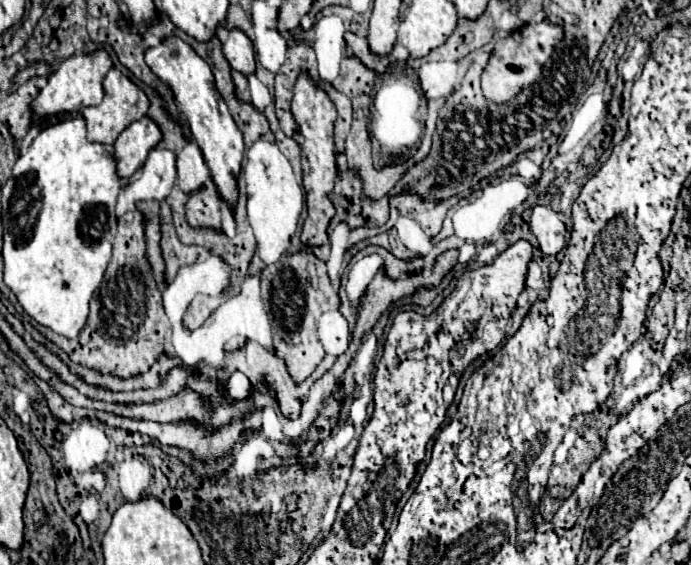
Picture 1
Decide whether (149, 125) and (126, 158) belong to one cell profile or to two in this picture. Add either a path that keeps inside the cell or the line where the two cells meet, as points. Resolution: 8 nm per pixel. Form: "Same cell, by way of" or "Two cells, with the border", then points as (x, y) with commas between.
Same cell, by way of (147, 142)

